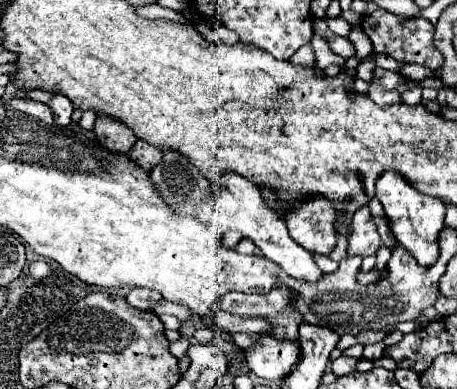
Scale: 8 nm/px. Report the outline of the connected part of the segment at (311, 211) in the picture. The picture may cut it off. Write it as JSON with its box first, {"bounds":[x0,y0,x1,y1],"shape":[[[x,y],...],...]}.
{"bounds":[283,201,337,255],"shape":[[[303,201],[299,209],[291,209],[287,217],[283,217],[289,235],[303,245],[307,251],[313,253],[325,253],[329,255],[337,243],[335,237],[335,211],[331,209],[331,201]]]}

